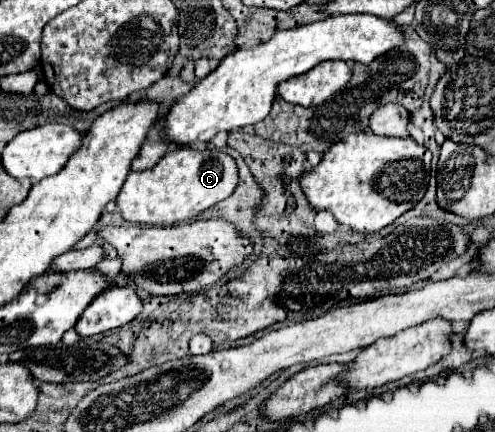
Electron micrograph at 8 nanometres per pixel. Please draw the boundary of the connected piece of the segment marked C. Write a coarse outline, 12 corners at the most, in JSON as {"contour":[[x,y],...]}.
{"contour":[[180,147],[128,173],[128,223],[176,225],[226,199],[230,155]]}

